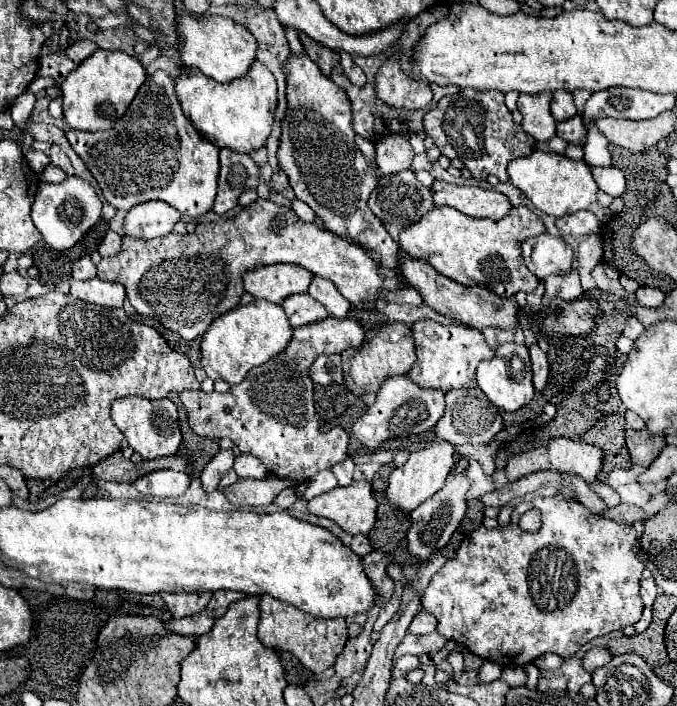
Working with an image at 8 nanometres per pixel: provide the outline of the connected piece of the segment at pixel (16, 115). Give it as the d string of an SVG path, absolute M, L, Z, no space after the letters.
M31 90L25 92L25 96L21 96L19 100L13 102L11 106L11 116L13 116L13 122L17 124L25 124L31 116L31 110L33 110L33 104L35 104L35 94Z

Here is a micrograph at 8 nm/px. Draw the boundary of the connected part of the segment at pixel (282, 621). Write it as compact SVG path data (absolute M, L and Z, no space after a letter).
M269 594L261 596L261 620L259 620L259 640L275 650L291 652L299 662L313 674L323 674L335 664L335 658L341 654L347 642L347 622L345 618L315 618L307 612L301 612L295 606L275 600Z

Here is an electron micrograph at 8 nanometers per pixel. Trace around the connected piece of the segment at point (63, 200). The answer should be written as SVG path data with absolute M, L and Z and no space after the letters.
M69 176L61 184L43 184L31 206L31 218L37 230L43 234L43 240L53 250L71 248L101 216L101 200L95 194L93 186L77 176Z

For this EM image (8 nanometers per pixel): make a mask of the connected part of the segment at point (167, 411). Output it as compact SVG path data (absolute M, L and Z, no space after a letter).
M127 396L121 400L115 400L111 406L111 418L117 424L117 428L125 434L125 440L129 446L141 454L145 460L171 456L177 452L181 444L181 430L179 430L179 418L177 408L171 400L147 400L137 396Z

